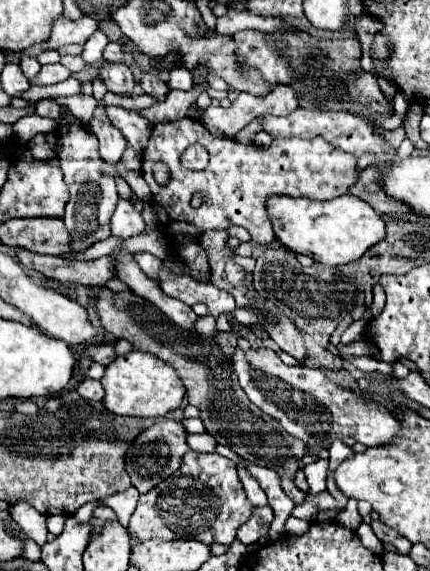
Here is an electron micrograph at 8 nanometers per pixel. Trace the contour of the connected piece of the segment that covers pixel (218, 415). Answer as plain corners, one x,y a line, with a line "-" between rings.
43,277
43,283
65,293
69,299
77,301
83,309
89,309
89,305
93,305
105,331
111,333
113,337
127,339
135,345
135,349
153,353
165,363
173,365
177,375
183,379
189,403
201,409
201,419
205,423
207,433
213,435
217,443
227,445
231,451
235,451
243,459
275,469
279,477
285,481
283,491
291,499
295,499
295,503
301,503
305,499
305,493
295,487
293,477
301,469
299,461
309,453
309,447
299,437
293,437
291,433
287,433
277,419
271,419
271,415
265,415
261,409
257,409
257,405
253,405
249,397
245,395
245,391
239,387
237,375
231,365
233,351
241,337
237,329
229,333
221,333
217,337
199,335
199,333
191,333
177,327
153,303
135,295
133,291
117,293
103,285
85,287
77,283
47,279
47,277

